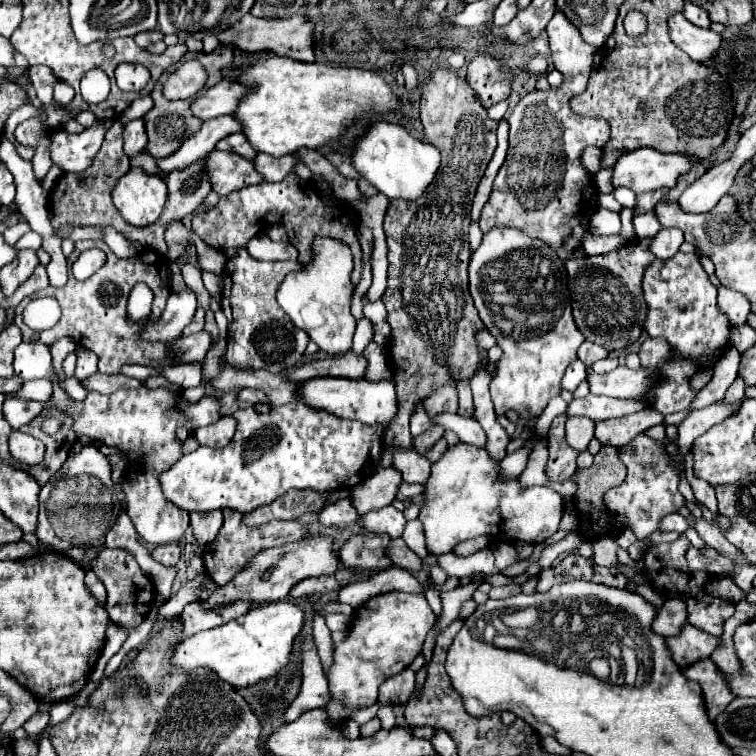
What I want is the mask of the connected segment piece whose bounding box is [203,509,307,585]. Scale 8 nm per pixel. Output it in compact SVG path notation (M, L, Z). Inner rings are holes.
M223 509L223 517L225 517L225 521L223 521L223 527L221 527L219 535L215 537L215 541L211 541L211 545L203 547L205 573L217 585L225 585L227 581L231 581L231 577L235 573L239 573L239 569L243 569L243 565L259 551L277 547L277 545L285 545L285 543L293 543L293 541L301 541L307 535L307 529L299 521L269 521L267 525L251 529L243 523L245 513L235 513L235 509Z

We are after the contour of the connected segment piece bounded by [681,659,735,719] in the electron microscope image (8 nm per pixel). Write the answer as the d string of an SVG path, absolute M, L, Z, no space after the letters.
M711 659L695 661L695 665L689 665L687 669L681 669L681 671L685 677L689 677L691 681L701 685L707 715L711 715L711 719L715 719L729 705L729 701L735 699L725 683L721 671L717 669L717 665Z

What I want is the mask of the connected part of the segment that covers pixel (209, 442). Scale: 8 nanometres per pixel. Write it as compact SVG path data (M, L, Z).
M221 417L219 421L203 427L203 429L197 429L193 435L195 439L201 443L201 445L207 445L207 447L225 447L233 433L237 429L237 421L233 417Z

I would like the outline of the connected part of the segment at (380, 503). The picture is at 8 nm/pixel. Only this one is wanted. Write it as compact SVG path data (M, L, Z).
M379 467L375 469L375 473L371 477L367 477L363 483L359 483L359 487L349 491L351 503L357 509L359 517L363 517L365 513L373 511L373 509L381 509L385 505L391 505L391 501L397 495L401 483L401 473L393 467Z

